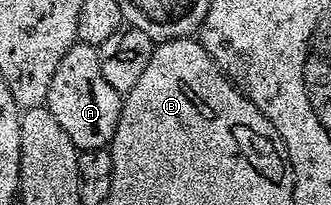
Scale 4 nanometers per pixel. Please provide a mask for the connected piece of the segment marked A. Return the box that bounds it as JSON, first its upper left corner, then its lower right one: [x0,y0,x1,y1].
[47,44,123,151]

